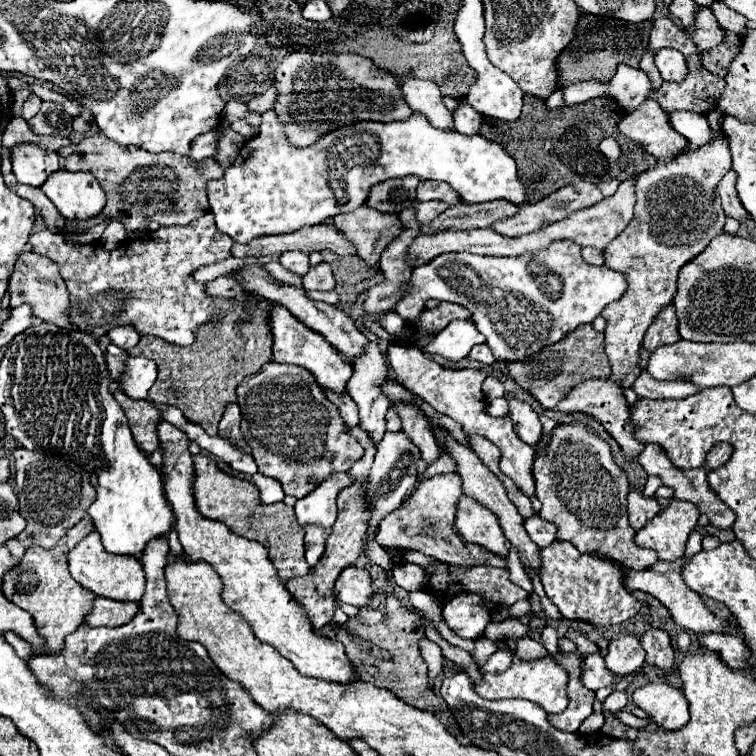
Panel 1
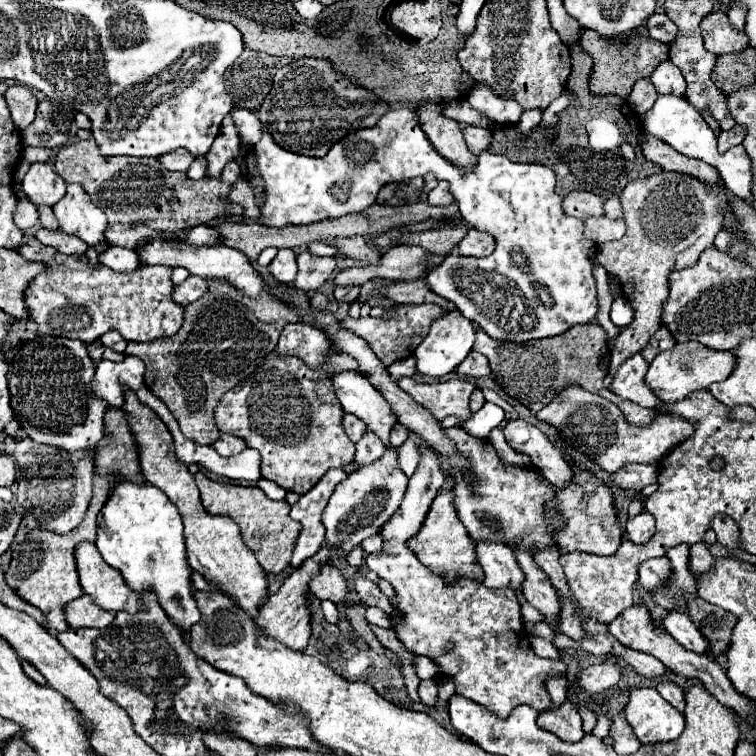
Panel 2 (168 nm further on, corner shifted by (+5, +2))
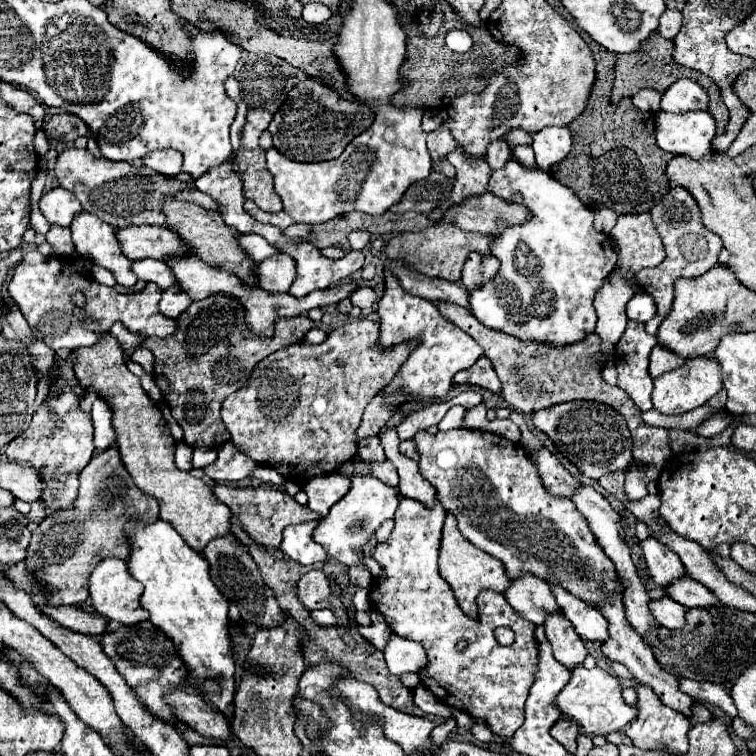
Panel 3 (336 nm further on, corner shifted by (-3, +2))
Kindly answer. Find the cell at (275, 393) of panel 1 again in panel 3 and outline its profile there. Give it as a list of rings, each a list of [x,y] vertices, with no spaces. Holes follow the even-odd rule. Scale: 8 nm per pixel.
[[[360,318],[336,328],[322,344],[292,344],[264,358],[252,372],[250,382],[236,394],[222,402],[222,422],[232,434],[234,444],[254,462],[278,470],[284,478],[306,484],[316,476],[326,476],[340,470],[340,466],[352,462],[358,450],[356,430],[362,424],[362,412],[368,402],[392,382],[402,362],[416,350],[416,340],[400,342],[384,350],[380,346],[380,322]]]

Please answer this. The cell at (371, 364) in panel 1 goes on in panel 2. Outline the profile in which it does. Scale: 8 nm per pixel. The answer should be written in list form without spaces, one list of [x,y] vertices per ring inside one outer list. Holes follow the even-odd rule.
[[[370,430],[364,434],[364,438],[356,444],[356,456],[352,460],[352,464],[344,466],[344,470],[350,474],[356,468],[368,466],[372,462],[376,462],[376,458],[382,458],[384,454],[384,444],[380,442],[380,438],[376,438],[376,434],[372,434]]]

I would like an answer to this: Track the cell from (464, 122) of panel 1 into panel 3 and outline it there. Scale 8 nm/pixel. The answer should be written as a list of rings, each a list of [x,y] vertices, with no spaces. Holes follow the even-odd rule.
[[[504,140],[490,142],[484,158],[486,158],[486,162],[490,164],[492,170],[504,166],[504,162],[510,158],[510,146],[508,146],[508,142],[504,142]]]

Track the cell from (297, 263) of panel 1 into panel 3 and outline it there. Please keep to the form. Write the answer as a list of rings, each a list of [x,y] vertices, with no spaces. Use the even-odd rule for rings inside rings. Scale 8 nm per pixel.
[[[280,252],[264,262],[258,262],[260,288],[266,292],[288,292],[296,278],[296,262],[292,256]]]

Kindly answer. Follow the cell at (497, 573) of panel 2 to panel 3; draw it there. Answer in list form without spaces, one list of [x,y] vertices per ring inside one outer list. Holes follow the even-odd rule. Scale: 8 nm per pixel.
[[[520,574],[520,578],[512,578],[510,586],[504,590],[504,596],[524,618],[534,624],[542,624],[548,612],[560,610],[552,598],[550,586],[534,574]]]

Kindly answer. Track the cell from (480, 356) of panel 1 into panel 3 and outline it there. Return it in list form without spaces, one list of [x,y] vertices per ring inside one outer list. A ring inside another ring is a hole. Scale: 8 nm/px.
[[[480,356],[468,370],[460,370],[454,378],[454,384],[476,384],[486,390],[500,392],[500,380],[486,356]]]

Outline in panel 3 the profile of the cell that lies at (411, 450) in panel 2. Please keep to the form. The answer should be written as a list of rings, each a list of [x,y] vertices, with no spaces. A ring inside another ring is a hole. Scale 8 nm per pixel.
[[[458,428],[458,430],[448,430],[448,432],[436,432],[428,434],[426,430],[416,432],[414,436],[420,460],[418,468],[420,474],[438,490],[438,498],[446,512],[458,516],[458,528],[464,534],[466,540],[470,540],[474,546],[480,550],[492,554],[498,558],[504,566],[510,578],[518,576],[520,572],[532,572],[542,580],[552,580],[560,582],[568,592],[576,594],[580,600],[596,606],[606,618],[608,618],[608,628],[610,628],[610,638],[608,642],[602,644],[604,656],[608,656],[614,662],[624,664],[636,682],[648,684],[656,696],[670,708],[690,716],[690,704],[694,702],[688,694],[678,690],[678,682],[674,676],[666,674],[660,666],[658,660],[654,658],[652,648],[624,622],[624,606],[622,606],[622,596],[620,596],[620,584],[616,580],[614,568],[610,558],[602,552],[598,546],[594,534],[588,530],[588,524],[584,522],[584,516],[576,510],[574,502],[568,498],[554,496],[542,482],[536,466],[532,466],[532,460],[528,458],[526,450],[510,442],[498,434],[484,432],[484,430],[468,430],[468,428]]]

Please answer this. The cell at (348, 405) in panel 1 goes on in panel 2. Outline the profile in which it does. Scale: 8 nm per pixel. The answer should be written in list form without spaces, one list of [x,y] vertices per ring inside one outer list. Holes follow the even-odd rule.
[[[344,414],[344,430],[346,430],[348,438],[356,444],[364,436],[366,426],[364,426],[364,422],[360,422],[360,418],[356,418],[352,414]]]

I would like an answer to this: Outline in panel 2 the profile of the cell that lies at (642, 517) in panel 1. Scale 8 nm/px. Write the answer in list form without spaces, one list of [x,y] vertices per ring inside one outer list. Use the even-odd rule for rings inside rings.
[[[640,512],[634,518],[628,518],[626,524],[626,538],[634,544],[644,544],[652,538],[652,532],[656,532],[654,518],[648,512]]]

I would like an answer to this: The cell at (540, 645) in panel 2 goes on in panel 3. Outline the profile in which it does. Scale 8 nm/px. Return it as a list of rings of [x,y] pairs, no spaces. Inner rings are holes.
[[[576,666],[572,670],[572,680],[562,688],[562,692],[556,698],[556,706],[562,710],[562,714],[570,720],[576,720],[586,734],[600,734],[606,736],[610,732],[626,728],[636,718],[636,708],[628,706],[622,698],[622,686],[616,676],[608,674],[602,668],[584,668]]]

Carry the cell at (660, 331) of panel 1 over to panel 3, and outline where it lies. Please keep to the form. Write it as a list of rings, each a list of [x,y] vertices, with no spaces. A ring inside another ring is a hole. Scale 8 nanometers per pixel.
[[[656,344],[656,346],[652,348],[652,354],[650,354],[650,376],[652,376],[652,378],[658,378],[660,374],[664,374],[664,372],[680,366],[682,362],[684,362],[682,356],[678,356],[678,354],[674,354],[672,350]]]

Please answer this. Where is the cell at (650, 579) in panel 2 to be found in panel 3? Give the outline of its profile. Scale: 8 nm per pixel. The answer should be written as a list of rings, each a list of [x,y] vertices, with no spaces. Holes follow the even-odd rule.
[[[682,576],[676,578],[674,582],[670,582],[666,586],[666,596],[670,596],[672,600],[680,602],[686,608],[696,608],[696,606],[712,606],[712,604],[720,604],[716,600],[716,596],[712,596],[712,592],[706,590],[706,586],[702,586],[700,582],[692,580],[690,576]]]

